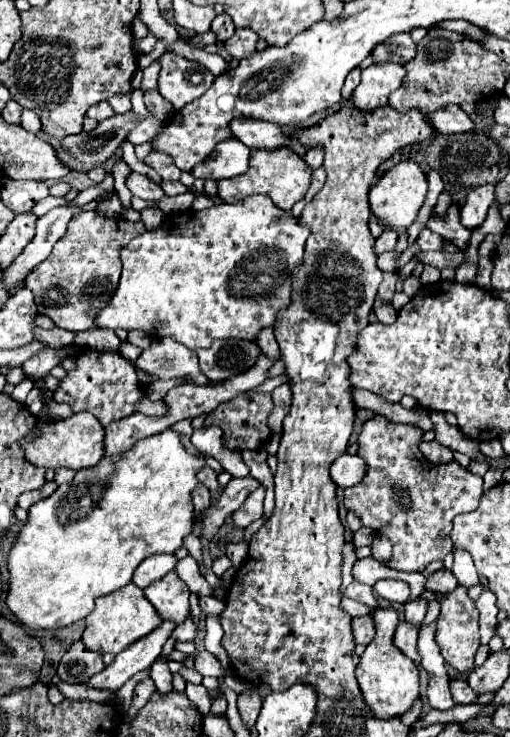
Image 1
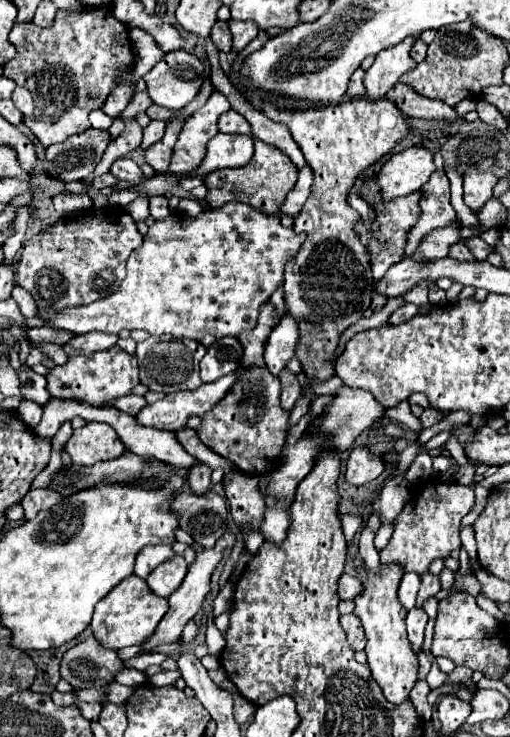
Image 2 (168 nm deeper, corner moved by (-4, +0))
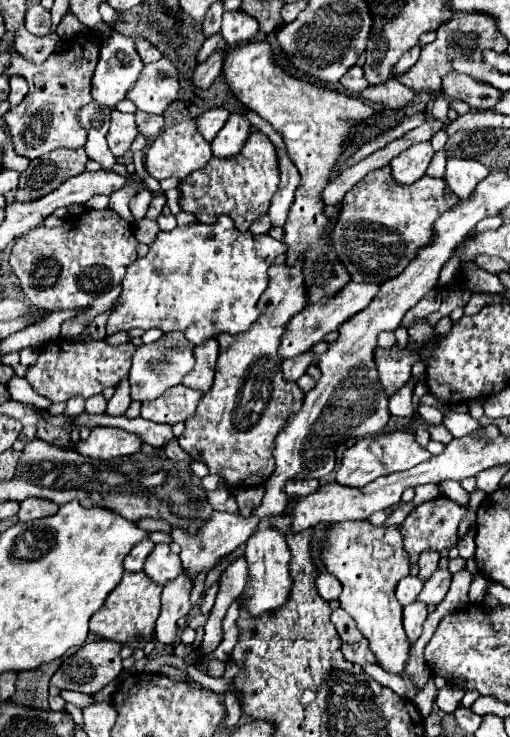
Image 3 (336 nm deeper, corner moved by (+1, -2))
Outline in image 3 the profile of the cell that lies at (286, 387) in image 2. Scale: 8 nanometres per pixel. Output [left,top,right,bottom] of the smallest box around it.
[282,353,312,381]

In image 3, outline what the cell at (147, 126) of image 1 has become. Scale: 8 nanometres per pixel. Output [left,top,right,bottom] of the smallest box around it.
[108,111,138,157]

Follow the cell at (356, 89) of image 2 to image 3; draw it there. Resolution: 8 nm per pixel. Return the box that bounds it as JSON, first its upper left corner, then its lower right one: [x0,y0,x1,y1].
[340,65,368,95]

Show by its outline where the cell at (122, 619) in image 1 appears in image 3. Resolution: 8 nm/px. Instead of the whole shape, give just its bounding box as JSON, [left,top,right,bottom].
[90,571,162,647]

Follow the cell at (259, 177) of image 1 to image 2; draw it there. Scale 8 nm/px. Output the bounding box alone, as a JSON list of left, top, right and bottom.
[203,139,299,215]

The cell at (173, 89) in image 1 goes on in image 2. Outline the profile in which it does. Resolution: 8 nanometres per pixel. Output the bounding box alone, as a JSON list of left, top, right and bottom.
[143,49,205,111]

